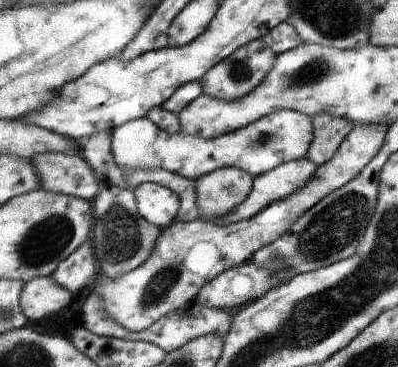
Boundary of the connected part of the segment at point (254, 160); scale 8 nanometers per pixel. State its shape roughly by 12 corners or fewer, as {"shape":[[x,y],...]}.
{"shape":[[277,110],[203,139],[145,116],[111,134],[122,170],[257,177],[305,158],[312,117]]}

